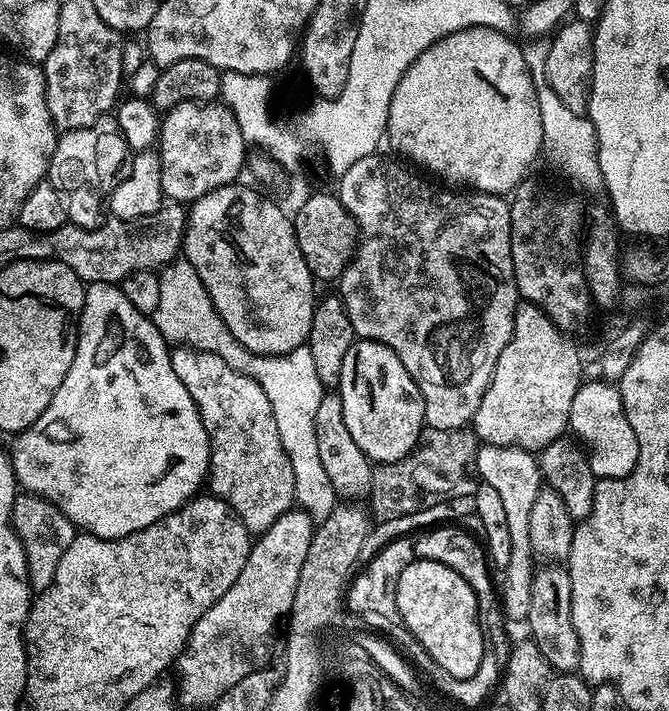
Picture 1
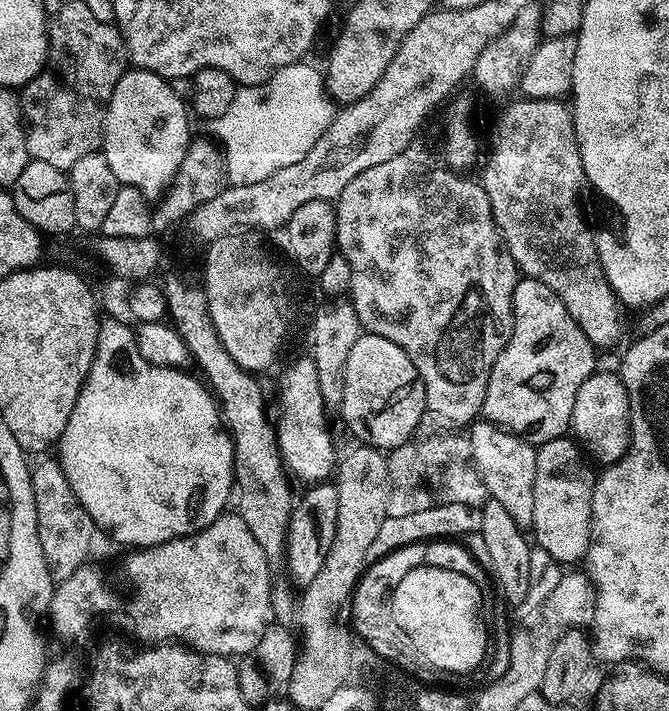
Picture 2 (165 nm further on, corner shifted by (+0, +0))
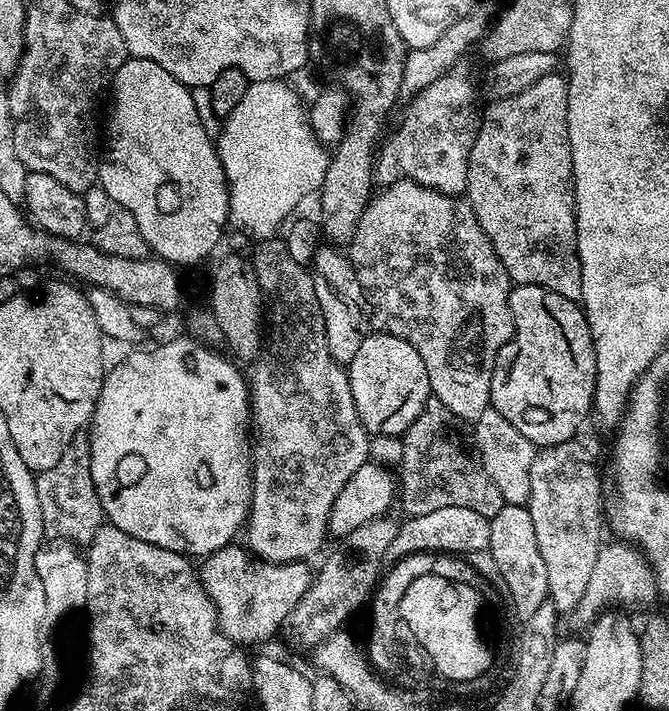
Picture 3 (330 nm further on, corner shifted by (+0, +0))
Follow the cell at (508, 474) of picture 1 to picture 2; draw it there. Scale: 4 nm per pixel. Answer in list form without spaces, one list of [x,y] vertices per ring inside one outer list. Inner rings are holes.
[[[476,422],[471,425],[472,459],[476,462],[476,473],[482,478],[491,499],[502,502],[510,518],[520,528],[531,529],[534,518],[534,466],[536,465],[536,448],[507,432],[496,424]]]

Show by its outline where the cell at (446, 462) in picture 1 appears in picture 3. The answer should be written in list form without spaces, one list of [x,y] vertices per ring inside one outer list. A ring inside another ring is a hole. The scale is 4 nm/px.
[[[430,402],[404,432],[402,458],[398,465],[398,504],[399,507],[404,507],[405,517],[431,514],[434,510],[450,506],[470,507],[489,518],[502,510],[504,499],[502,494],[498,494],[498,486],[494,486],[494,482],[486,474],[479,455],[469,445],[469,449],[464,445],[459,427],[461,425],[453,412],[448,412],[446,406],[438,402]]]

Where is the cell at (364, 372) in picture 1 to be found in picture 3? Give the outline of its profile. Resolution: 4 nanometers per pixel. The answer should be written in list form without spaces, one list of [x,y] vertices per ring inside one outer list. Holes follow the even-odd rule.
[[[369,331],[358,354],[346,365],[354,406],[364,428],[372,436],[403,437],[404,432],[430,403],[430,378],[422,354],[389,332]]]

